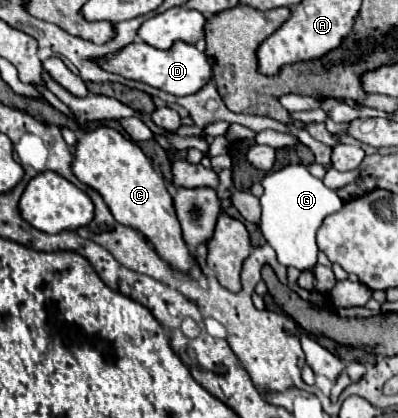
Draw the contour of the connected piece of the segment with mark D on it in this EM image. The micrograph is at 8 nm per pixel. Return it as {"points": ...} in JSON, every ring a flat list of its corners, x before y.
{"points":[[131,43,127,47,123,47,123,51,109,55,105,61,101,61,101,65,127,79,143,81,143,83,157,87,161,91,167,91,171,95,185,97,185,95,193,95,193,93,201,91,203,85,209,83,209,79,213,77,215,61,211,57,207,57,205,51,201,51,189,43,175,43,171,49,155,49,147,43]]}

